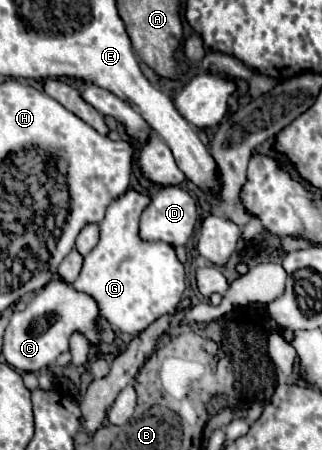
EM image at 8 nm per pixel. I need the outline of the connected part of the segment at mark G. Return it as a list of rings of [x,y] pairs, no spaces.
[[[129,189],[107,207],[105,219],[99,223],[101,239],[95,245],[95,249],[85,257],[81,275],[73,283],[75,291],[83,291],[85,295],[91,295],[99,303],[99,313],[103,319],[107,319],[119,331],[129,335],[137,335],[161,315],[173,313],[185,291],[185,269],[179,263],[173,247],[163,241],[145,241],[139,237],[139,217],[147,207],[147,203],[151,203],[149,195]]]

